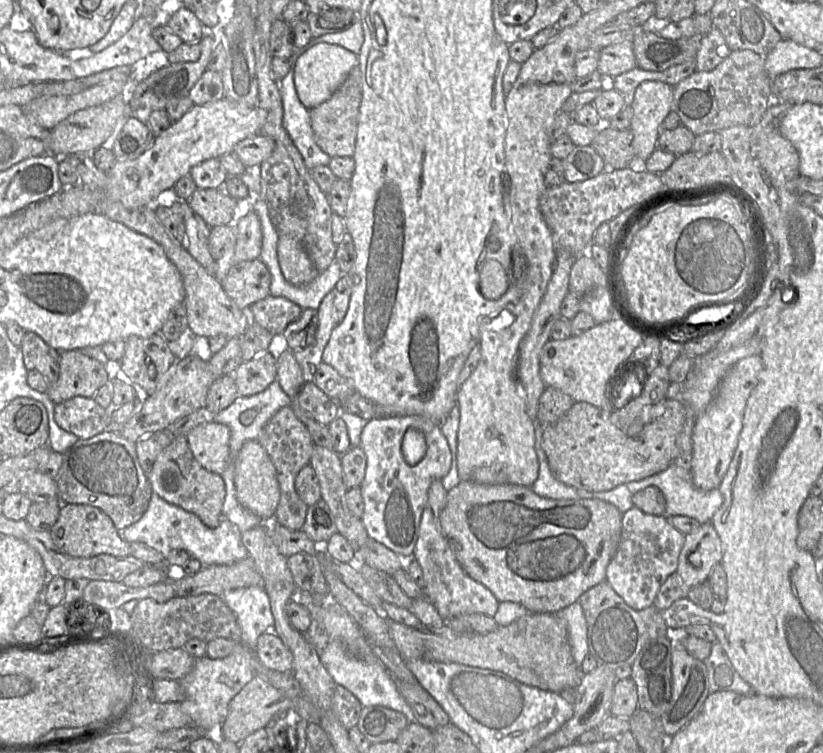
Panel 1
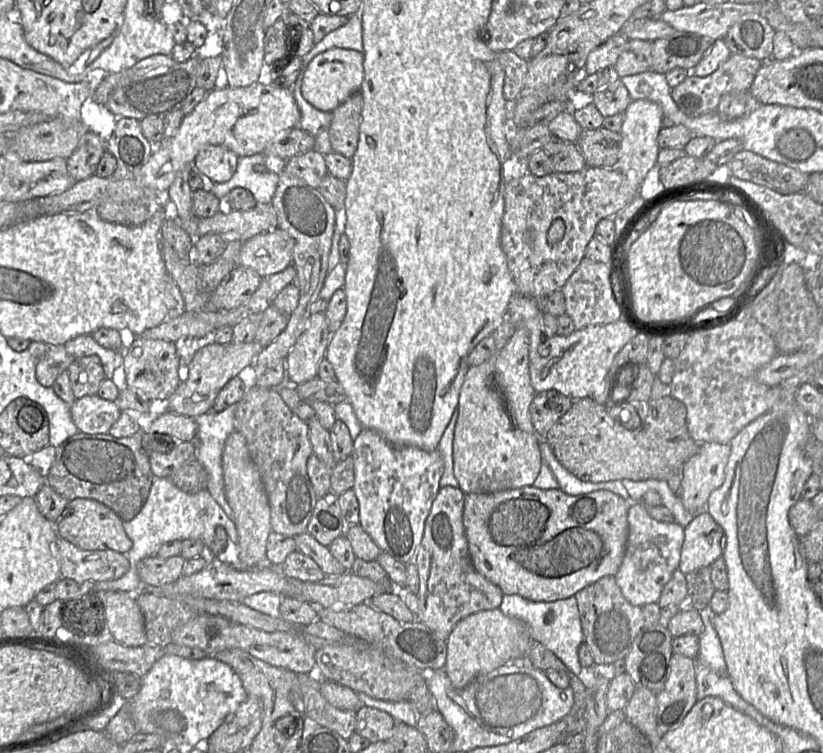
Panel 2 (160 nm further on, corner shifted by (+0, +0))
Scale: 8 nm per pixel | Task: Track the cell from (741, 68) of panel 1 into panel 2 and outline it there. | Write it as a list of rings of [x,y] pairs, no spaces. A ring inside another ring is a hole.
[[[731,54],[718,68],[706,77],[690,73],[681,83],[671,89],[671,97],[678,108],[688,117],[699,117],[716,112],[720,98],[729,92],[748,92],[762,61],[739,54]]]

